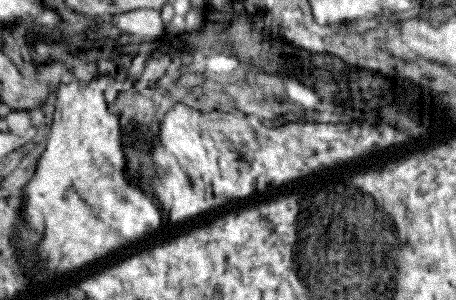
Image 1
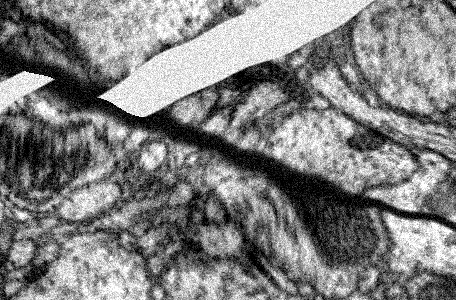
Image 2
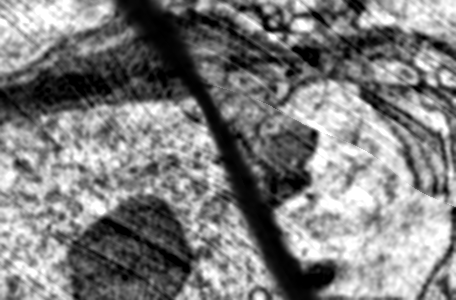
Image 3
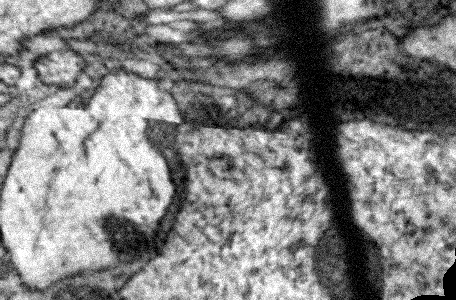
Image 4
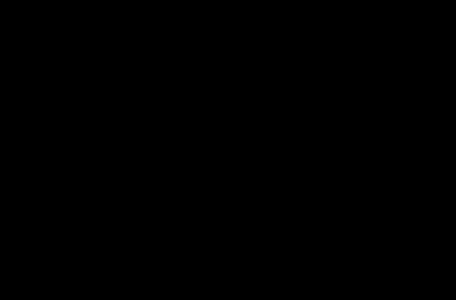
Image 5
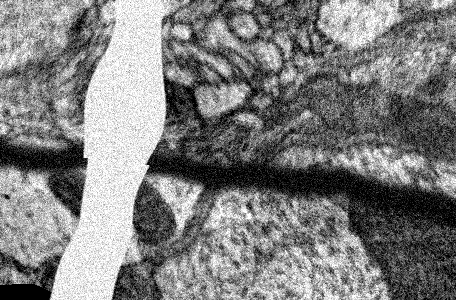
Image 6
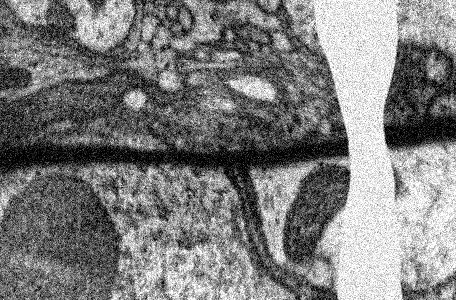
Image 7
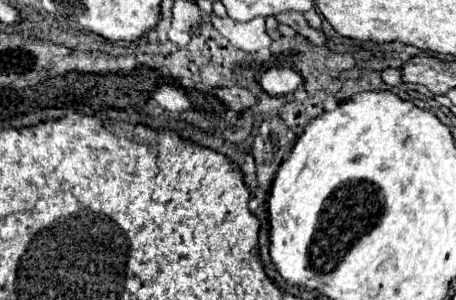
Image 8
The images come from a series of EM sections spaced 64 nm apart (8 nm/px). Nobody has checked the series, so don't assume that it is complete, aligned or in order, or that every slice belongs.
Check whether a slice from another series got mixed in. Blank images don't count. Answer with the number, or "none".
2

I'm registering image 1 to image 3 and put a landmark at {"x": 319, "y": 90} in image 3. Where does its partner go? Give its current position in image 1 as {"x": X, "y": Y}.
{"x": 86, "y": 105}

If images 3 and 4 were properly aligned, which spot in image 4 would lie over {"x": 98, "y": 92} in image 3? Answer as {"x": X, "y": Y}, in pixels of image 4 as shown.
{"x": 375, "y": 111}

